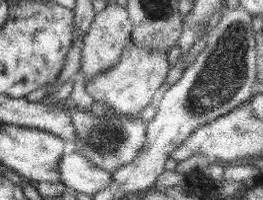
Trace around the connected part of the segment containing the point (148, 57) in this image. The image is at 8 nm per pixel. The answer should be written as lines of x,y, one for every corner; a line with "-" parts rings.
132,42
128,48
124,48
120,62
110,70
104,70
90,78
85,84
85,90
94,100
102,100
104,104
108,104
114,114
139,118
140,112
148,104
155,104
159,96
158,88
162,86
169,68
168,50
146,50

